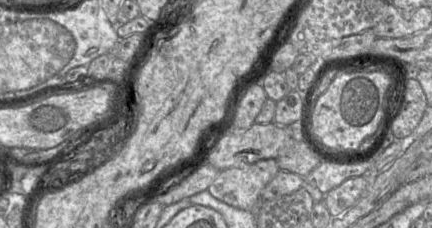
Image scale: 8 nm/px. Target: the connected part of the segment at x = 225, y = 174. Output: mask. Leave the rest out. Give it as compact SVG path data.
M276 159L235 165L221 170L207 191L216 199L241 210L250 211L261 197L261 191L279 172Z

